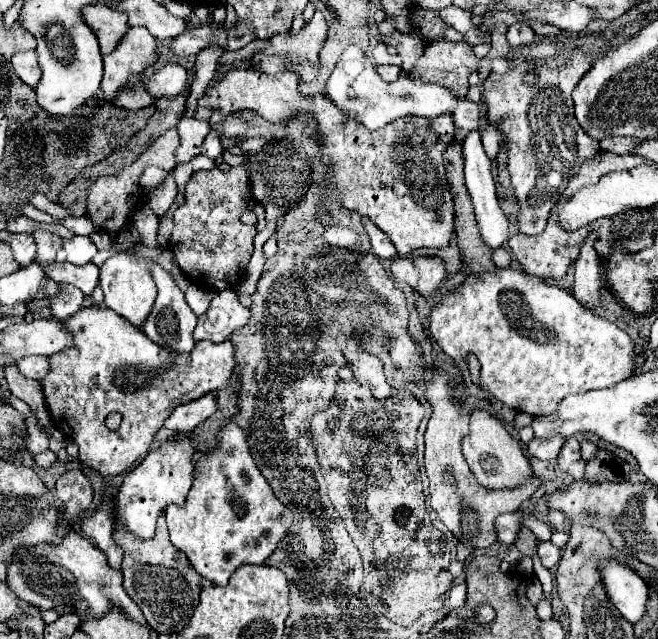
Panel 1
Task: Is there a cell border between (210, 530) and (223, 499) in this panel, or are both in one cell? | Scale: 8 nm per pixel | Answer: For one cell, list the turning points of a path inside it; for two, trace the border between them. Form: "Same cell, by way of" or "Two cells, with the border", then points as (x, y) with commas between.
Same cell, by way of (220, 516)

